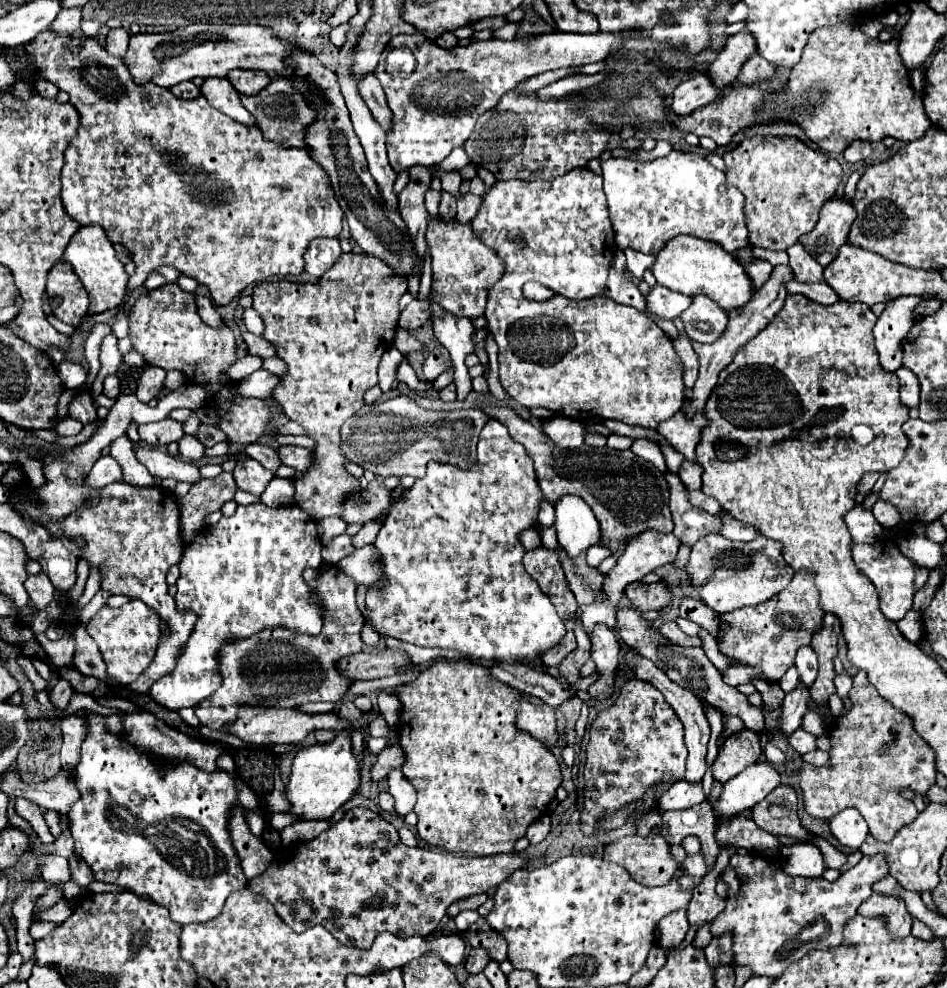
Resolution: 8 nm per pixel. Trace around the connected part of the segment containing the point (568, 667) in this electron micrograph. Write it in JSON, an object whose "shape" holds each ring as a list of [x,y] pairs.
{"shape":[[[577,619],[577,627],[575,627],[575,637],[577,637],[577,649],[571,651],[559,665],[561,669],[561,679],[567,683],[575,683],[579,681],[579,669],[581,665],[589,659],[589,637],[583,635],[585,631],[581,629],[581,621]]]}

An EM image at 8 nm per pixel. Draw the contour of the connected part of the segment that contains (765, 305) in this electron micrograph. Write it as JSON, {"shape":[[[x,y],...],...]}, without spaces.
{"shape":[[[779,265],[773,269],[771,273],[771,279],[755,293],[755,297],[751,297],[751,301],[747,305],[743,305],[743,309],[735,309],[735,313],[729,313],[729,325],[723,333],[723,337],[711,345],[703,345],[703,343],[697,343],[692,341],[693,349],[695,353],[699,355],[699,363],[701,363],[701,369],[699,369],[699,379],[695,383],[695,387],[689,391],[687,397],[691,397],[691,405],[687,405],[687,413],[695,413],[695,409],[703,409],[705,407],[705,401],[707,397],[711,395],[715,383],[717,383],[717,377],[719,373],[733,361],[733,355],[747,343],[751,341],[751,337],[755,337],[755,333],[759,333],[761,329],[767,327],[767,321],[771,321],[771,317],[775,313],[779,313],[779,309],[783,307],[783,301],[787,297],[787,291],[785,291],[785,283],[793,277],[791,273],[791,267],[787,265]]]}

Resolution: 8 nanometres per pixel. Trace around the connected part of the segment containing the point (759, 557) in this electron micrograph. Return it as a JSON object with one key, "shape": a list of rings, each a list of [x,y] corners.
{"shape":[[[711,533],[693,545],[685,571],[689,583],[699,589],[699,599],[719,615],[741,607],[755,607],[771,599],[785,589],[793,577],[793,569],[783,561],[779,541],[757,537],[749,543],[739,543],[717,533]]]}

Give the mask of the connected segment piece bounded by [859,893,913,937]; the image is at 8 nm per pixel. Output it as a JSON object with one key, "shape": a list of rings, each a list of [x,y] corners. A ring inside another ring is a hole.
{"shape":[[[873,893],[859,909],[859,915],[863,917],[877,917],[885,915],[887,917],[887,927],[895,937],[905,937],[911,933],[913,917],[907,913],[905,903],[897,895],[881,895]]]}

